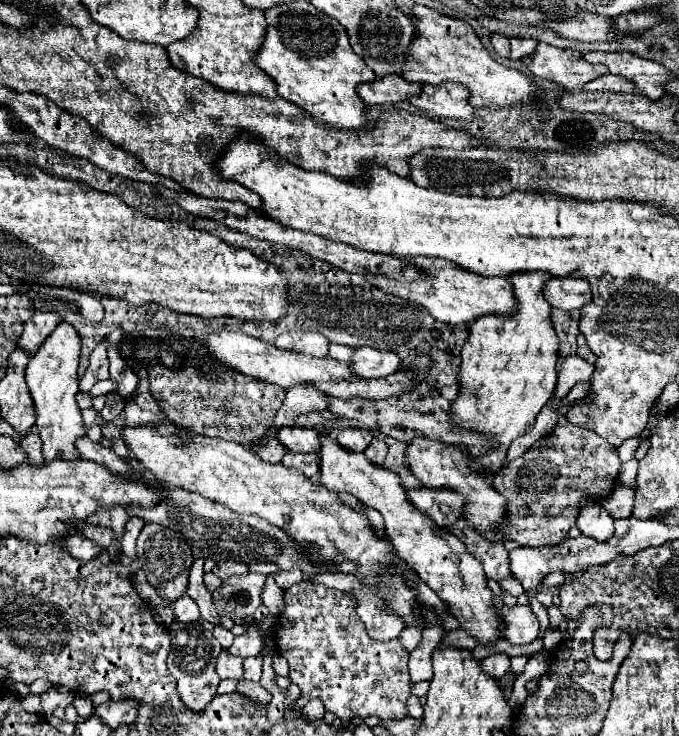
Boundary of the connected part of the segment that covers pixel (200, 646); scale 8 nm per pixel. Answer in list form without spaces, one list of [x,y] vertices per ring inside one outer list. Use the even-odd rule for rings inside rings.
[[[191,624],[185,630],[171,634],[171,652],[169,652],[169,658],[167,658],[169,672],[177,678],[177,692],[181,696],[183,704],[191,712],[203,712],[215,696],[215,690],[217,690],[217,684],[219,684],[221,678],[217,676],[213,664],[217,662],[221,650],[223,648],[213,638],[213,634],[205,628],[201,628],[199,624]]]

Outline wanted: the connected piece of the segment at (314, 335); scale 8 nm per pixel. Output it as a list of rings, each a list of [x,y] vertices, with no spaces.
[[[285,332],[273,344],[307,356],[327,356],[329,352],[329,342],[319,332]]]

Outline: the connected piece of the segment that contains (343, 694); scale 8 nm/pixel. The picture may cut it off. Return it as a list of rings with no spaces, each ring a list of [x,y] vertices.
[[[299,582],[285,590],[283,600],[285,610],[275,624],[275,646],[289,662],[289,680],[301,688],[299,698],[293,702],[295,710],[319,698],[325,710],[341,720],[355,716],[401,720],[407,716],[405,704],[413,682],[407,672],[409,652],[401,648],[399,640],[371,640],[355,612],[357,602],[339,590]]]

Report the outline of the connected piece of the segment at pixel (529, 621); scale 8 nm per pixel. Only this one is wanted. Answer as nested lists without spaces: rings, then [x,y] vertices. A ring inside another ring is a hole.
[[[495,596],[495,604],[501,610],[503,618],[505,618],[505,638],[511,644],[529,644],[537,638],[539,634],[539,622],[537,616],[533,614],[531,606],[505,606],[499,602],[499,598]]]

